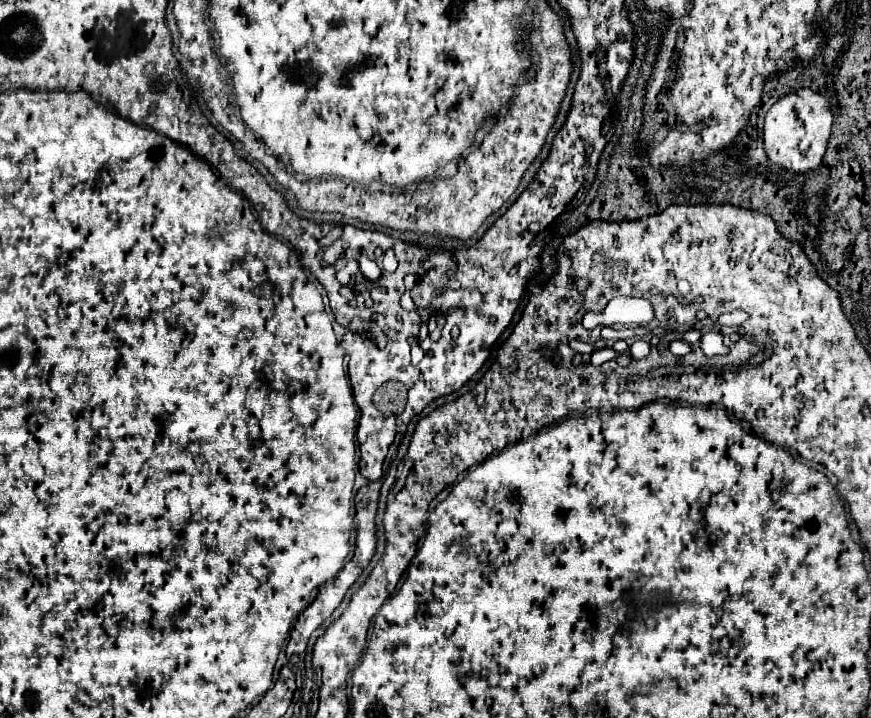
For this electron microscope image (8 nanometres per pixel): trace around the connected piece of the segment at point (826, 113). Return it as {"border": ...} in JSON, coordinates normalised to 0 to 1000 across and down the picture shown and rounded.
{"border":[[[918,124],[893,138],[877,166],[877,210],[884,227],[907,241],[928,241],[939,235],[951,202],[955,177],[953,143],[932,124]]]}

